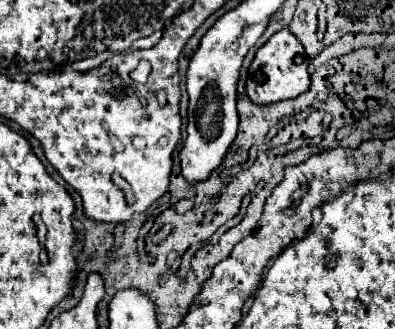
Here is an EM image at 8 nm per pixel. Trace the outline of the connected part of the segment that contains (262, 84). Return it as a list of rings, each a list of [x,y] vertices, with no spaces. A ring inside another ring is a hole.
[[[280,30],[276,32],[254,56],[252,66],[248,70],[248,80],[246,80],[246,96],[260,106],[276,104],[282,100],[290,100],[300,96],[310,88],[310,74],[308,74],[308,64],[306,56],[302,64],[294,62],[294,56],[304,56],[304,46],[294,38],[290,30]]]

